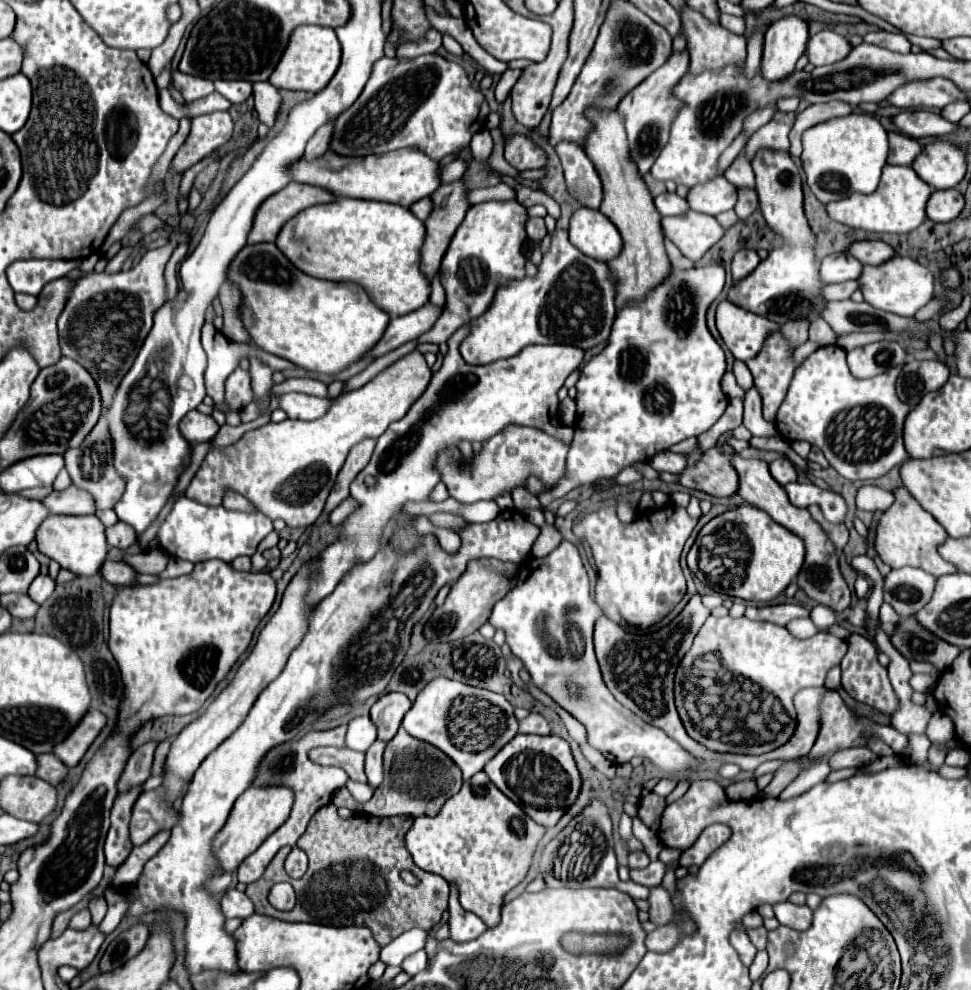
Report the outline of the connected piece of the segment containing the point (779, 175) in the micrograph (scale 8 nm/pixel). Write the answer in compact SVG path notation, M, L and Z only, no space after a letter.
M763 149L763 153L755 153L755 161L751 163L757 181L757 195L761 213L767 219L773 231L779 231L785 239L781 249L773 249L767 259L763 259L755 271L749 273L747 279L733 283L727 299L733 305L739 305L751 313L757 313L769 321L783 325L785 321L799 317L819 317L819 311L827 305L821 297L821 279L817 269L817 259L813 253L815 237L809 231L805 213L803 213L803 191L801 191L801 175L789 153L771 153L771 149Z

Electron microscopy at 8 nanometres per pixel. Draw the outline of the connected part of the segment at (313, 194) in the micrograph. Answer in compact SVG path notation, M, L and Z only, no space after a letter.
M291 183L285 185L279 193L267 197L263 205L259 205L259 213L255 213L255 225L251 227L251 233L247 235L249 245L275 241L281 227L299 211L317 205L317 203L329 203L335 195L321 187L303 185L303 183Z

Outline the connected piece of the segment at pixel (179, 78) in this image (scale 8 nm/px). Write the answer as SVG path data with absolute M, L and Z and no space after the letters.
M178 70L171 71L171 79L173 79L173 87L181 91L185 101L193 101L197 97L205 97L215 91L213 81L203 79L203 77L195 77L195 75L183 75Z

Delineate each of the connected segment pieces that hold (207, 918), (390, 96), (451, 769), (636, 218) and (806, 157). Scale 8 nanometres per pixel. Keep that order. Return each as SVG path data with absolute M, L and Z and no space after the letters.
M505 509L489 523L467 525L459 537L461 547L455 555L443 551L435 539L423 541L423 549L411 553L411 557L395 557L391 545L383 541L383 549L379 549L367 565L355 565L355 569L339 581L339 589L317 605L307 635L289 655L281 675L261 691L247 719L199 765L181 803L181 819L171 831L169 841L145 863L139 881L125 889L133 899L129 915L141 915L163 905L187 913L185 961L189 973L199 973L209 967L223 971L239 969L235 941L223 929L225 917L219 901L213 893L207 893L201 883L211 879L213 871L219 867L211 849L213 837L225 825L235 799L255 779L263 755L271 747L299 737L315 723L315 717L319 717L327 705L335 705L335 701L355 701L355 705L361 705L369 697L381 695L397 665L407 655L415 623L427 613L437 591L445 583L455 581L471 559L495 557L519 563L529 555L539 537L539 527L527 521L521 511Z
M437 53L399 59L397 65L375 63L359 101L339 115L329 149L347 157L365 157L417 147L429 157L455 155L469 165L473 161L469 141L485 129L489 111L485 95L471 85L463 67Z
M399 729L397 735L387 743L383 753L383 771L385 771L385 779L375 789L371 801L360 805L347 788L342 787L334 792L332 803L338 808L345 807L352 812L359 809L367 815L377 815L377 817L393 817L393 815L433 817L435 813L439 813L443 803L449 797L453 797L463 785L461 769L449 757L445 757L443 751L407 735L405 729Z
M611 109L611 113L587 113L587 117L595 121L595 133L591 133L583 149L587 157L591 157L591 163L595 165L599 177L603 177L605 195L603 195L603 205L599 209L615 223L615 227L623 237L621 255L607 263L611 273L615 273L615 307L619 311L623 305L647 297L647 293L659 281L663 281L667 273L671 273L671 261L667 257L663 243L661 215L655 209L653 197L643 177L639 177L635 163L631 161L631 157L627 157L627 135L623 125L623 115L617 109Z
M849 113L847 117L835 117L831 121L825 121L823 125L815 125L803 133L803 153L801 153L801 163L803 171L807 177L807 185L813 191L813 195L821 203L831 203L845 199L853 191L859 193L873 193L879 185L881 169L887 163L887 153L889 153L889 141L887 141L887 131L883 125L867 115L867 113Z

